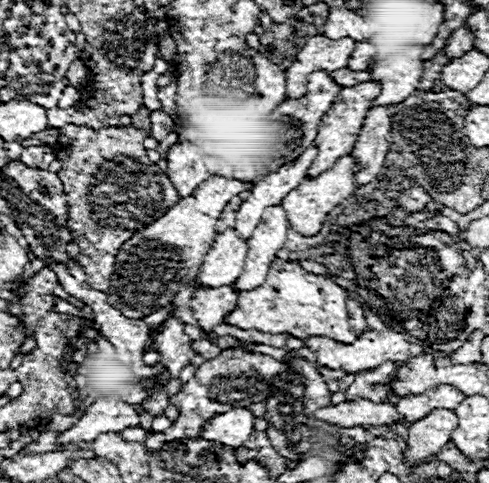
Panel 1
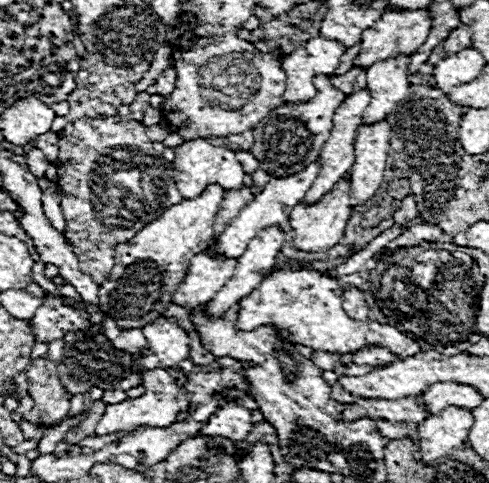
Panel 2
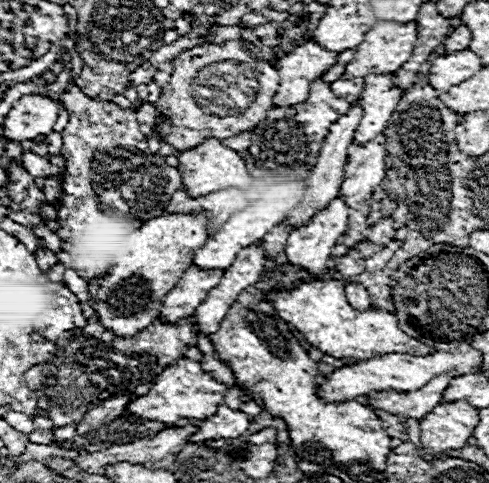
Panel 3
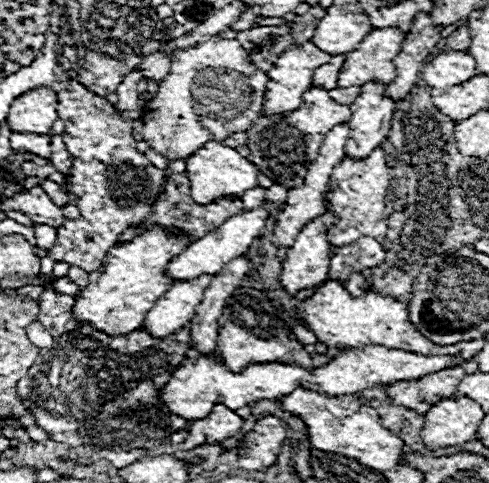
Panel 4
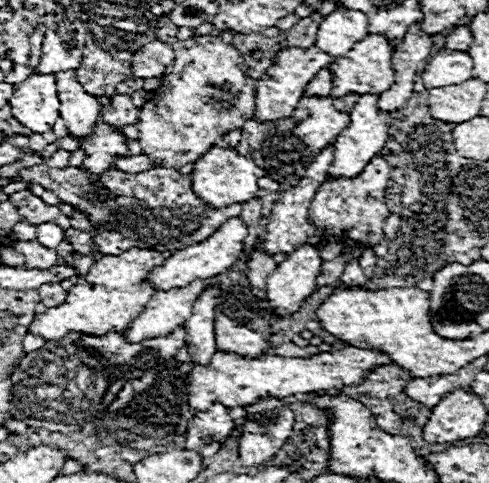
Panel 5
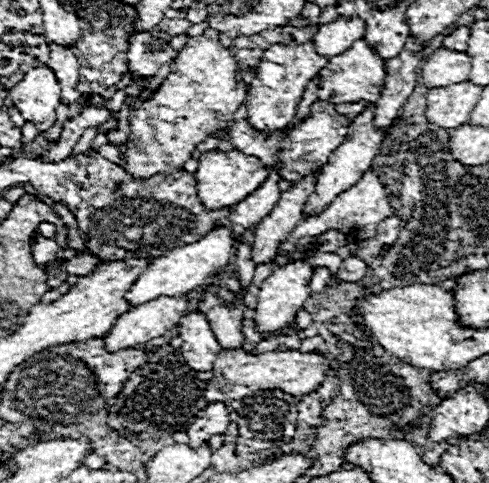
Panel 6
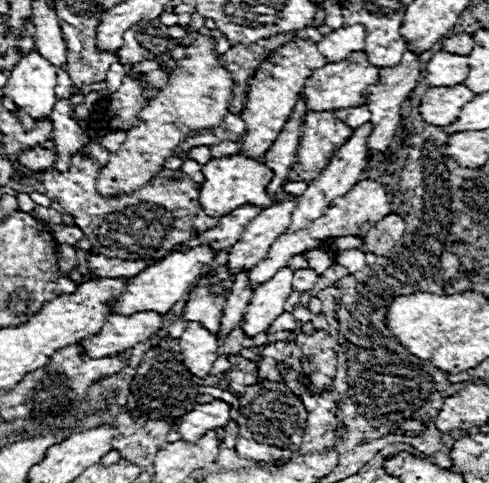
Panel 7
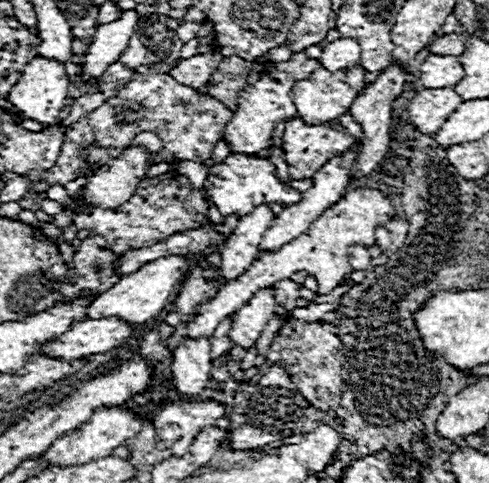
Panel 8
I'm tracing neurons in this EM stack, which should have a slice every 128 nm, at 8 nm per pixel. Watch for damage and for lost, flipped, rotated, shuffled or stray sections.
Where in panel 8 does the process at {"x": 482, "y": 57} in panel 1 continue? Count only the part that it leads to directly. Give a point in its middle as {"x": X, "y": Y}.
{"x": 438, "y": 72}

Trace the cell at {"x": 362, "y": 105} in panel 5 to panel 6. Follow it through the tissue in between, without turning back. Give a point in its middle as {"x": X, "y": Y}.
{"x": 346, "y": 165}

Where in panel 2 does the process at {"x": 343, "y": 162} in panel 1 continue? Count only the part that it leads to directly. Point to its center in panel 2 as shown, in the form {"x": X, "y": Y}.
{"x": 317, "y": 229}

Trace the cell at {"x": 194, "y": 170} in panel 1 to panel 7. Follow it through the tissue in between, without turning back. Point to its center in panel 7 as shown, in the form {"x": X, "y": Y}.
{"x": 237, "y": 182}

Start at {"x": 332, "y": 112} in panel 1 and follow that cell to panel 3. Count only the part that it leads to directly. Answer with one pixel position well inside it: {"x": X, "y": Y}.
{"x": 324, "y": 183}

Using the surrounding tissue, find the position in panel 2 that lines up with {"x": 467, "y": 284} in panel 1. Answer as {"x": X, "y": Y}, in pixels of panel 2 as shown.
{"x": 464, "y": 286}

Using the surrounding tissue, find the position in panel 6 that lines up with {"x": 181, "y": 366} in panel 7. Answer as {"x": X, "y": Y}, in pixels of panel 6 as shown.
{"x": 183, "y": 368}

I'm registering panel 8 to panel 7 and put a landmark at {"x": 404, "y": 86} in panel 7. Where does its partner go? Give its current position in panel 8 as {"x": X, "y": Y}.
{"x": 400, "y": 88}

